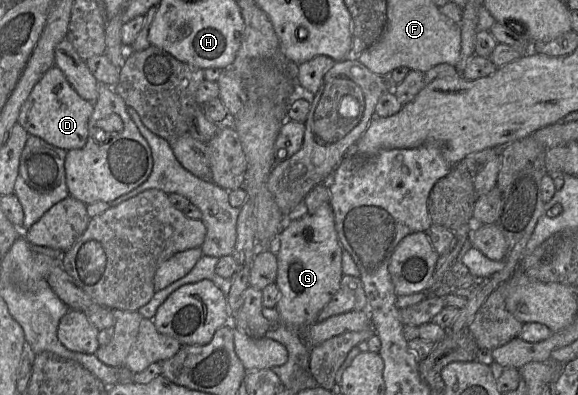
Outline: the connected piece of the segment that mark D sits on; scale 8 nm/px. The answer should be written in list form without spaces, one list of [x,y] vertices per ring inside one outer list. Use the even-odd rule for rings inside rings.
[[[57,66],[51,67],[37,82],[22,105],[17,123],[29,135],[40,137],[47,143],[65,150],[83,148],[88,137],[88,121],[94,105],[81,98]]]

